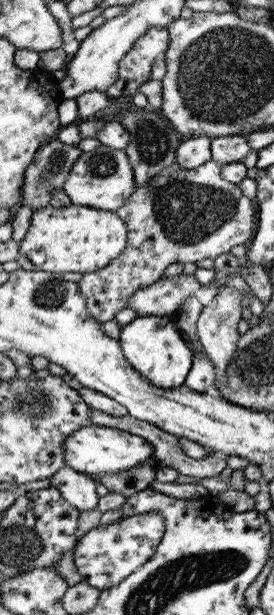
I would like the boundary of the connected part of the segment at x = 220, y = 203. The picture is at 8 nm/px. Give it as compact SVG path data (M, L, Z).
M214 161L203 162L192 169L182 168L172 163L144 186L136 186L127 201L115 211L126 227L126 242L122 252L106 266L93 273L84 273L77 282L79 293L85 298L87 313L99 323L114 319L118 310L127 306L129 298L139 288L156 282L166 266L174 262L198 262L203 258L214 259L219 254L228 252L232 246L244 244L254 230L254 208L252 202L237 184L225 181L221 176L221 165Z

